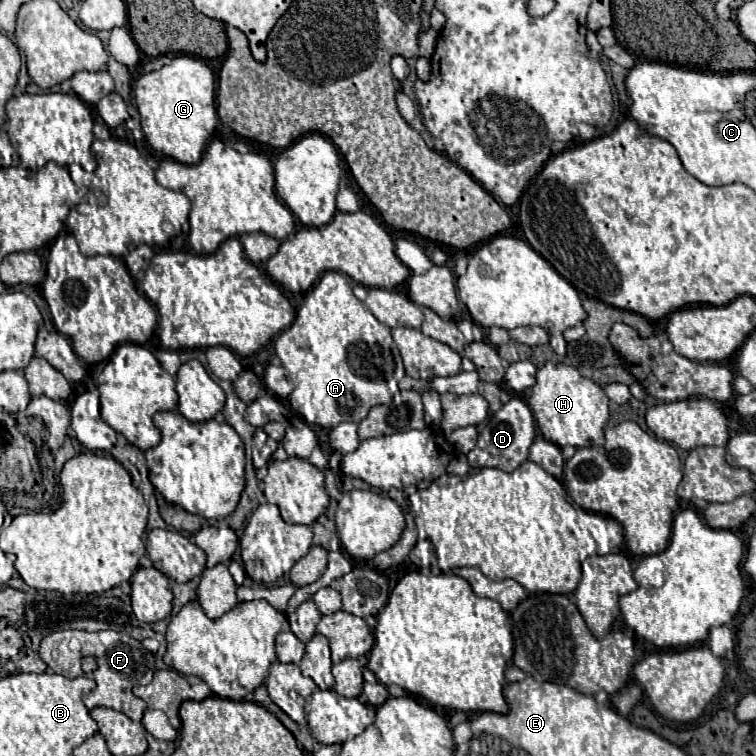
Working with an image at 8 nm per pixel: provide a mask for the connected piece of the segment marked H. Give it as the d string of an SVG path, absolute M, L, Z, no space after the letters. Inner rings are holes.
M547 362L537 372L537 382L531 388L529 408L537 420L541 434L557 444L557 446L601 446L605 444L605 424L609 420L609 398L605 396L603 388L597 386L593 380L583 378L577 368L567 366L563 362L553 364Z

